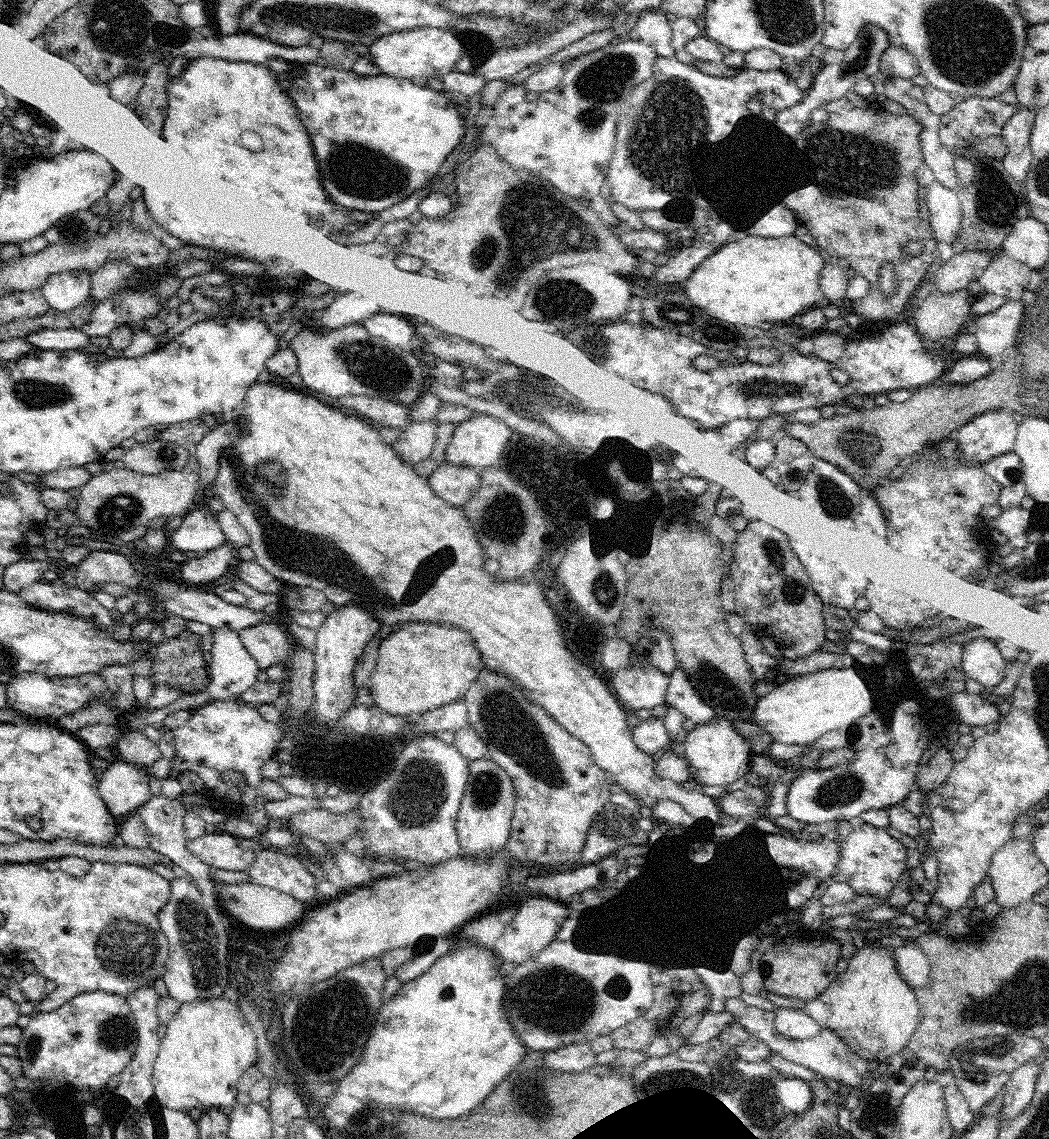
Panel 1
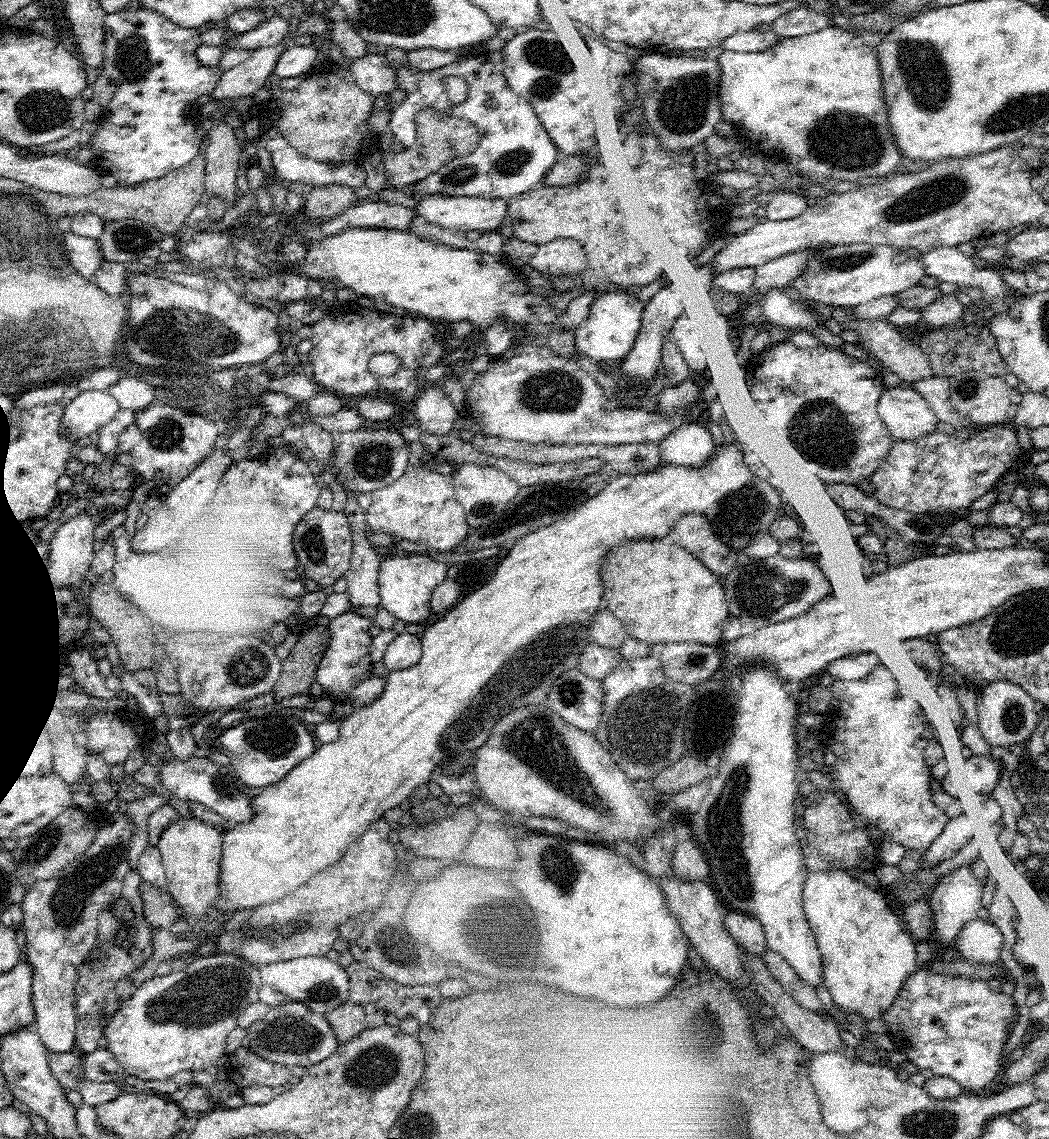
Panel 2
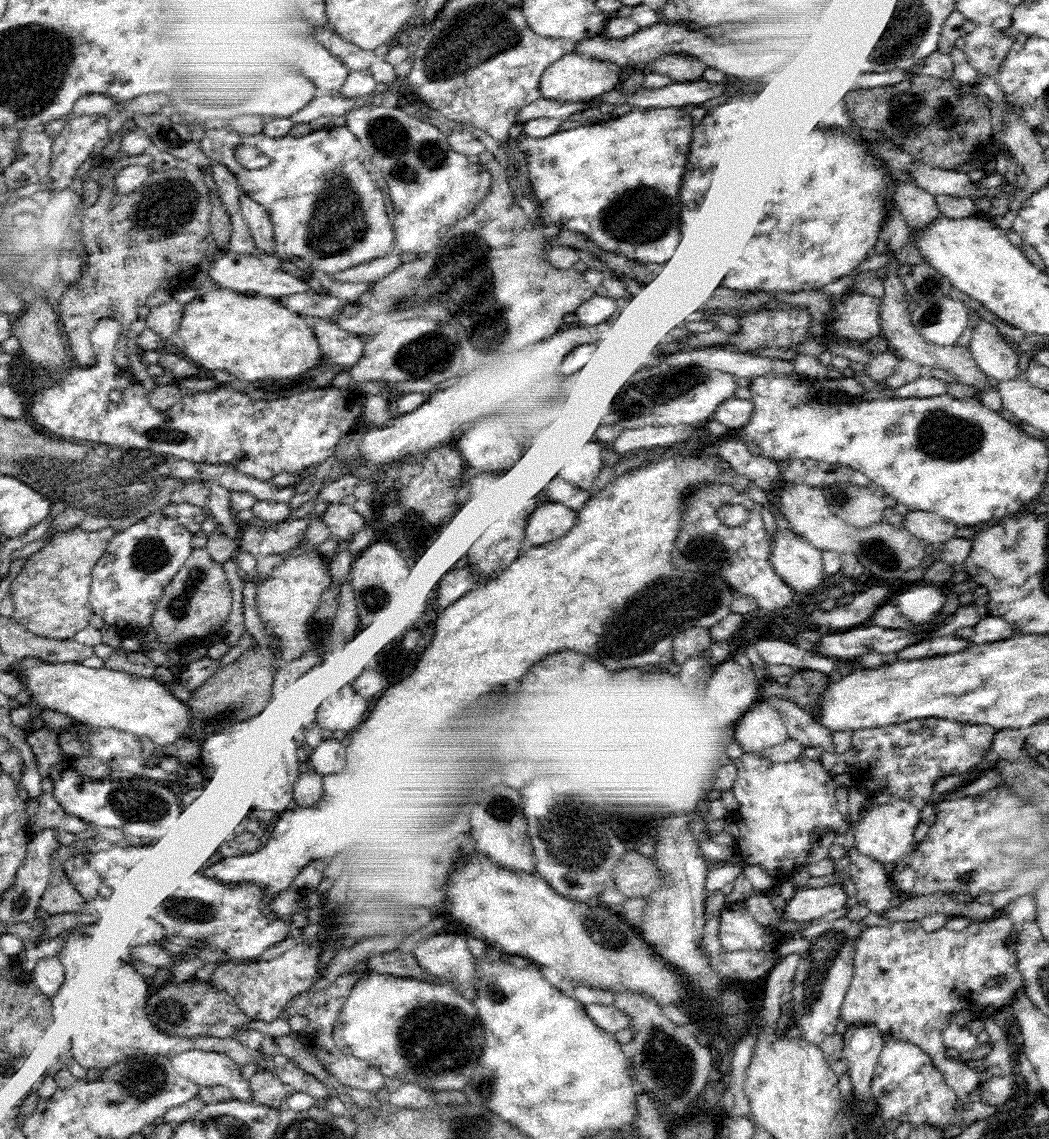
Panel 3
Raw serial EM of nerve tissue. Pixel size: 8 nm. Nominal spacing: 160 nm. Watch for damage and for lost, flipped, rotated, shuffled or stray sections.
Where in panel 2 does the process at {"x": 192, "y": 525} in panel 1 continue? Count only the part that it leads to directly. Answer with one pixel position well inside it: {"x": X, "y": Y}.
{"x": 909, "y": 416}

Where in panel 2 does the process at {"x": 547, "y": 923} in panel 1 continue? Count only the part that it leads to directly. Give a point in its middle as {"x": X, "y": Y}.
{"x": 491, "y": 848}

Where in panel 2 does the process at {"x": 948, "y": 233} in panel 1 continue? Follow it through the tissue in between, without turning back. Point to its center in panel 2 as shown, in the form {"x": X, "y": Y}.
{"x": 250, "y": 78}

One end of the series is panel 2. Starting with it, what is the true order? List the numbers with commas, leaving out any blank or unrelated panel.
2, 3, 1

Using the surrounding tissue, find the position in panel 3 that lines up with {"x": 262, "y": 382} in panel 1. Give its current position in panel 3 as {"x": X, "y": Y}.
{"x": 738, "y": 424}

